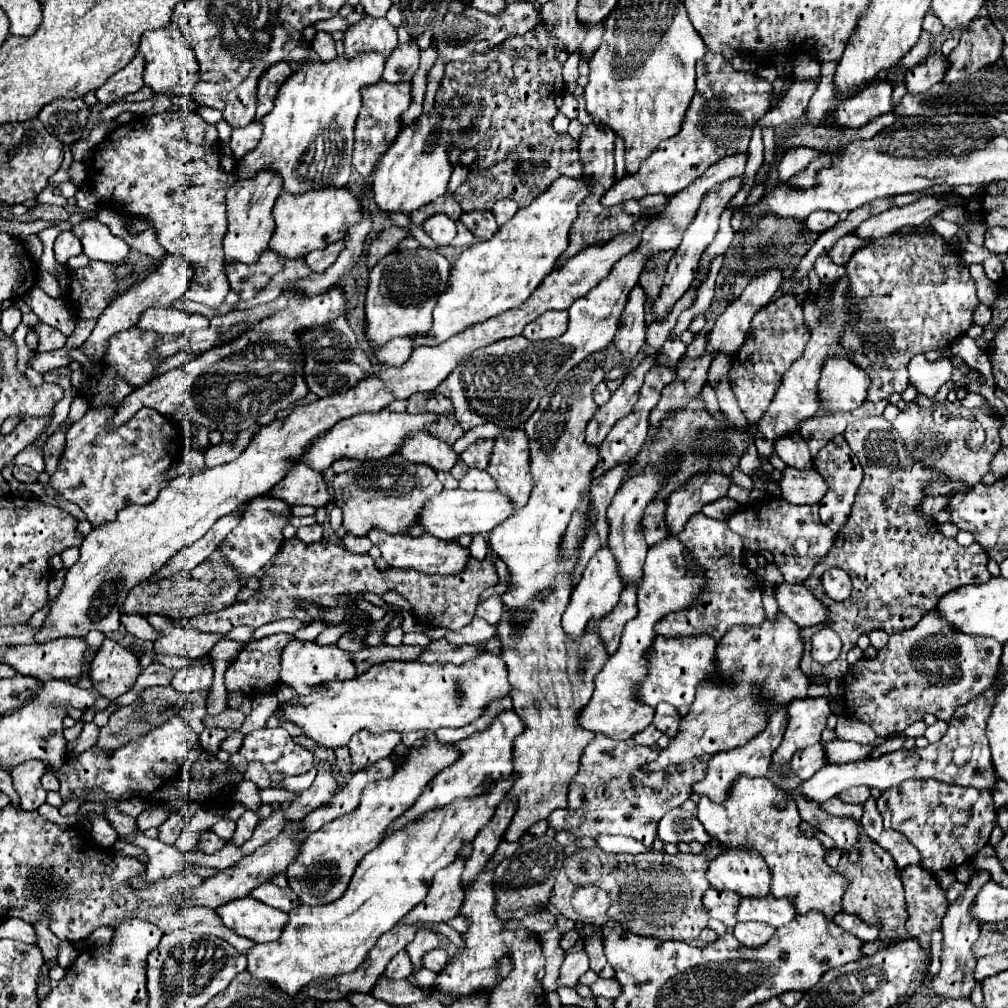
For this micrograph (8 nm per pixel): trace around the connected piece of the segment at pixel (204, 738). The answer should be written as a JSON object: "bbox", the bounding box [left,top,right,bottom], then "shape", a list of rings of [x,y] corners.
{"bbox":[199,730,227,754],"shape":[[[205,730],[203,734],[199,734],[199,742],[203,746],[205,752],[209,754],[217,754],[219,752],[219,744],[227,738],[227,732],[225,730]]]}

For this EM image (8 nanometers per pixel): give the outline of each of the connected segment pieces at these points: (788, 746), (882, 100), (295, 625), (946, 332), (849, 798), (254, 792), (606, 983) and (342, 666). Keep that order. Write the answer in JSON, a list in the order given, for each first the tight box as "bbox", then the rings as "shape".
[{"bbox":[773,696,833,764],"shape":[[[825,696],[819,698],[795,698],[789,704],[789,722],[779,748],[773,754],[773,764],[785,764],[797,750],[813,746],[821,740],[821,732],[827,728],[827,718],[833,714],[831,702]]]},{"bbox":[829,82,893,128],"shape":[[[877,82],[869,88],[865,88],[861,94],[855,94],[853,98],[847,98],[845,104],[841,104],[835,110],[835,116],[829,118],[831,126],[837,128],[859,128],[867,124],[869,120],[877,118],[879,114],[891,112],[891,90],[893,86],[889,82]]]},{"bbox":[247,618,305,642],"shape":[[[297,618],[271,622],[271,624],[265,624],[265,626],[257,628],[257,630],[253,630],[253,634],[251,634],[251,638],[249,638],[247,642],[251,642],[251,640],[259,640],[259,638],[265,638],[265,636],[271,636],[271,634],[277,634],[277,632],[289,632],[289,634],[293,634],[293,632],[297,632],[297,630],[303,628],[303,626],[305,626],[305,624],[301,624]]]},{"bbox":[845,225,979,400],"shape":[[[930,225],[924,227],[925,234],[920,234],[915,227],[907,238],[879,238],[875,240],[875,244],[857,250],[845,266],[851,278],[851,294],[855,294],[855,298],[863,298],[863,314],[859,314],[859,334],[855,338],[847,338],[847,346],[855,350],[849,360],[867,370],[871,378],[867,400],[889,398],[893,392],[901,394],[909,384],[907,364],[915,354],[949,348],[953,340],[963,336],[973,324],[971,316],[979,300],[975,292],[975,282],[969,274],[969,264],[963,258],[959,260],[951,246],[945,244],[943,238]]]},{"bbox":[839,786,871,804],"shape":[[[855,786],[855,788],[849,788],[849,790],[841,792],[839,798],[841,798],[843,802],[863,804],[863,802],[867,802],[867,798],[871,798],[871,788],[867,788],[867,786]]]},{"bbox":[231,780,261,810],"shape":[[[243,780],[243,782],[235,788],[231,800],[233,800],[233,802],[241,802],[241,804],[245,804],[245,806],[251,808],[251,810],[259,810],[259,806],[261,806],[259,788],[257,788],[251,780]]]},{"bbox":[591,978,621,998],"shape":[[[599,978],[593,986],[591,986],[593,996],[605,996],[605,998],[617,998],[621,994],[621,986],[617,978]]]},{"bbox":[281,640,355,694],"shape":[[[291,640],[283,648],[281,656],[281,682],[289,684],[297,694],[305,694],[311,688],[321,688],[323,682],[331,680],[349,680],[355,678],[355,668],[345,650],[339,650],[335,644],[331,646],[317,646],[315,642],[301,642]]]}]

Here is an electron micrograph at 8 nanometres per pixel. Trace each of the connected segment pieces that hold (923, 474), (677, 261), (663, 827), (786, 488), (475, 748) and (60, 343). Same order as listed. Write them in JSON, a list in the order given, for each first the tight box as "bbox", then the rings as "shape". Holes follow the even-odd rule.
[{"bbox":[801,416,991,678],"shape":[[[883,416],[861,418],[857,420],[857,428],[845,430],[845,440],[861,462],[863,482],[857,490],[851,516],[837,534],[835,546],[827,552],[827,558],[815,566],[815,574],[805,582],[805,586],[811,586],[811,590],[829,604],[831,618],[827,626],[839,632],[843,650],[835,662],[819,664],[811,656],[811,638],[821,630],[821,626],[805,628],[801,670],[807,678],[837,678],[839,668],[845,672],[845,656],[857,644],[859,636],[869,634],[875,628],[883,628],[887,634],[903,632],[915,626],[925,612],[935,608],[943,594],[967,584],[987,582],[987,578],[991,578],[987,570],[989,558],[979,544],[961,546],[955,538],[943,536],[937,522],[921,516],[919,506],[927,498],[925,488],[933,482],[945,484],[947,478],[915,460],[889,420]],[[831,568],[841,568],[849,574],[853,592],[847,600],[837,602],[825,594],[821,576]]]},{"bbox":[653,176,743,320],"shape":[[[737,176],[737,178],[729,178],[727,182],[721,182],[719,186],[711,188],[705,196],[703,196],[703,202],[701,202],[701,208],[697,212],[697,216],[693,218],[693,222],[689,224],[689,228],[685,230],[683,234],[683,240],[679,244],[679,248],[675,250],[675,256],[669,260],[669,266],[667,266],[667,274],[665,274],[665,282],[663,282],[663,290],[661,290],[661,296],[655,300],[653,308],[655,308],[655,314],[657,314],[657,320],[663,320],[667,316],[667,312],[673,308],[673,304],[687,292],[687,288],[691,286],[693,278],[695,278],[695,272],[697,272],[697,266],[699,266],[699,258],[701,254],[705,252],[705,248],[713,242],[717,230],[719,230],[719,216],[723,212],[723,206],[727,206],[727,202],[741,190],[743,186],[743,176]]]},{"bbox":[659,808,709,844],"shape":[[[673,808],[659,822],[659,838],[665,842],[673,842],[673,844],[679,840],[699,840],[703,844],[709,842],[709,836],[703,830],[703,826],[695,822],[697,822],[697,816],[681,808]]]},{"bbox":[779,468,827,504],"shape":[[[785,468],[779,482],[781,496],[791,504],[819,504],[827,492],[827,482],[817,470]]]},{"bbox":[391,710,525,830],"shape":[[[503,710],[501,714],[495,716],[493,724],[487,726],[485,730],[475,732],[473,736],[457,742],[455,746],[461,750],[461,756],[455,764],[447,766],[443,772],[439,772],[423,790],[423,794],[417,798],[415,806],[411,806],[411,810],[407,810],[407,814],[403,814],[403,818],[399,818],[399,822],[395,822],[391,826],[391,830],[399,830],[403,828],[407,822],[419,818],[421,814],[425,814],[427,810],[439,808],[439,806],[447,806],[449,802],[453,802],[455,798],[469,798],[479,794],[485,786],[489,786],[491,782],[499,780],[499,778],[507,778],[513,770],[513,740],[523,734],[525,722],[519,718],[519,714],[515,714],[515,710]]]},{"bbox":[33,324,67,352],"shape":[[[35,324],[33,326],[35,332],[39,334],[39,348],[37,352],[51,352],[51,350],[59,350],[65,346],[67,338],[55,330],[53,326],[47,326],[47,324]]]}]

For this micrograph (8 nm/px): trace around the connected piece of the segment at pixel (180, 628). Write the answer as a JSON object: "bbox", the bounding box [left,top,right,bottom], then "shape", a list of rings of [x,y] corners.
{"bbox":[141,616,225,668],"shape":[[[147,616],[147,622],[161,634],[153,644],[153,652],[147,656],[141,656],[141,668],[151,664],[153,654],[171,654],[171,656],[185,656],[185,658],[201,658],[211,652],[211,648],[223,640],[225,636],[201,632],[195,628],[187,628],[177,622],[169,622],[165,616]]]}

